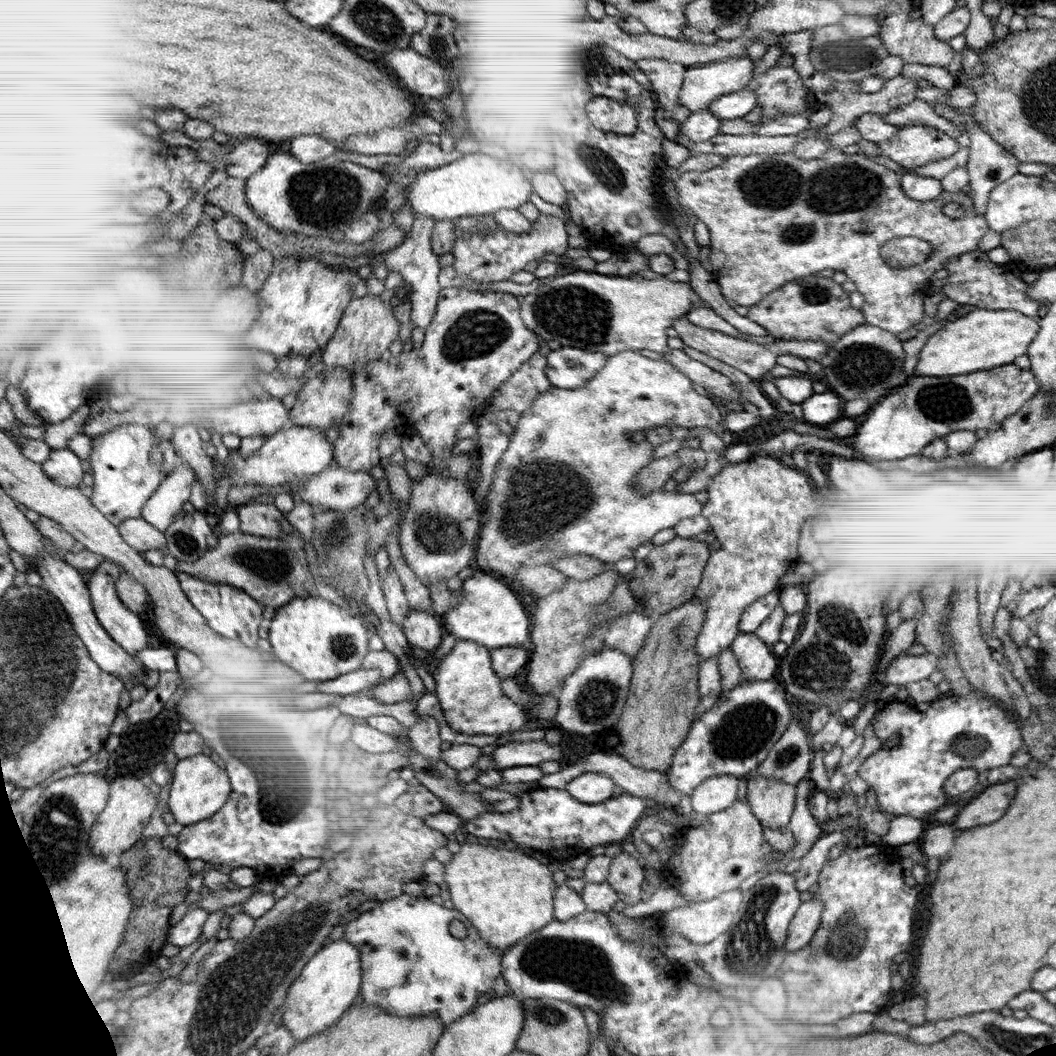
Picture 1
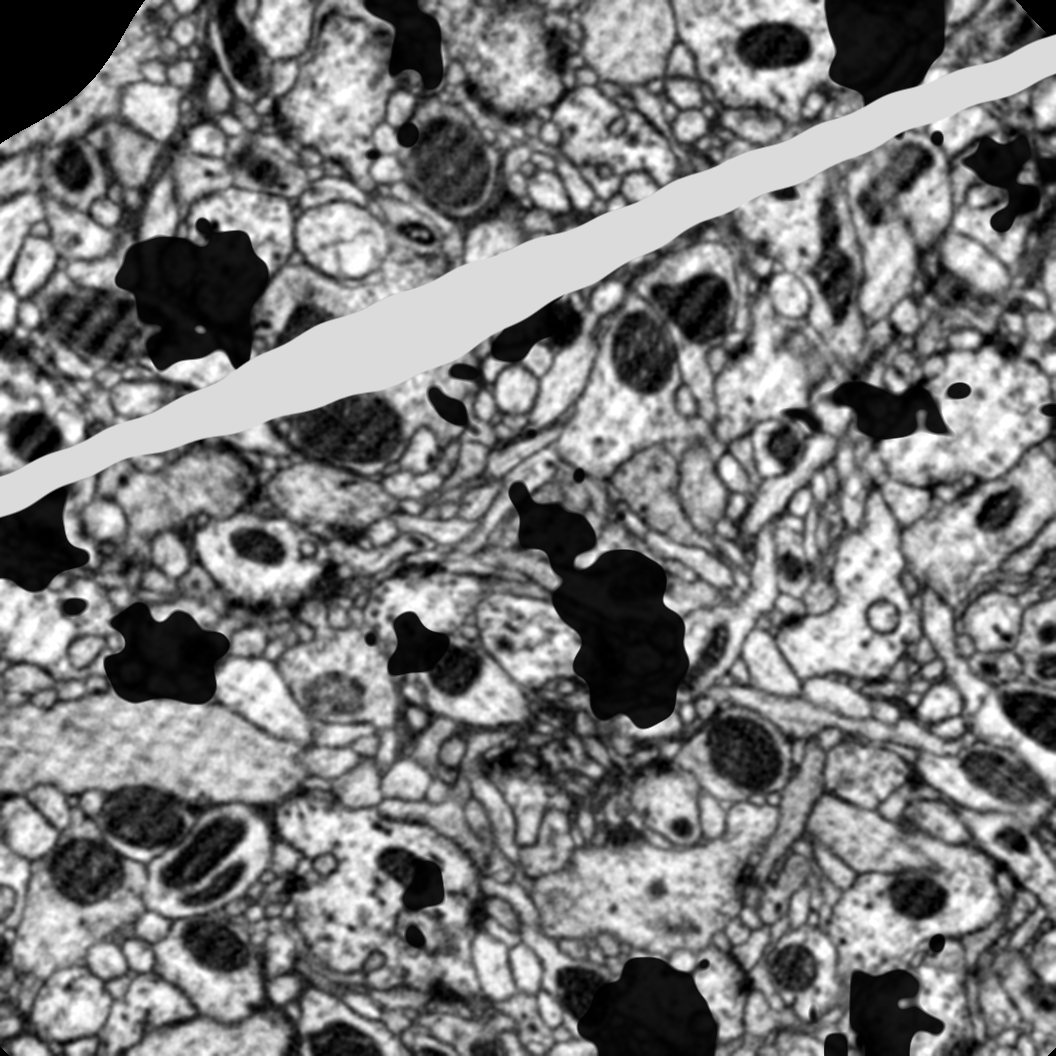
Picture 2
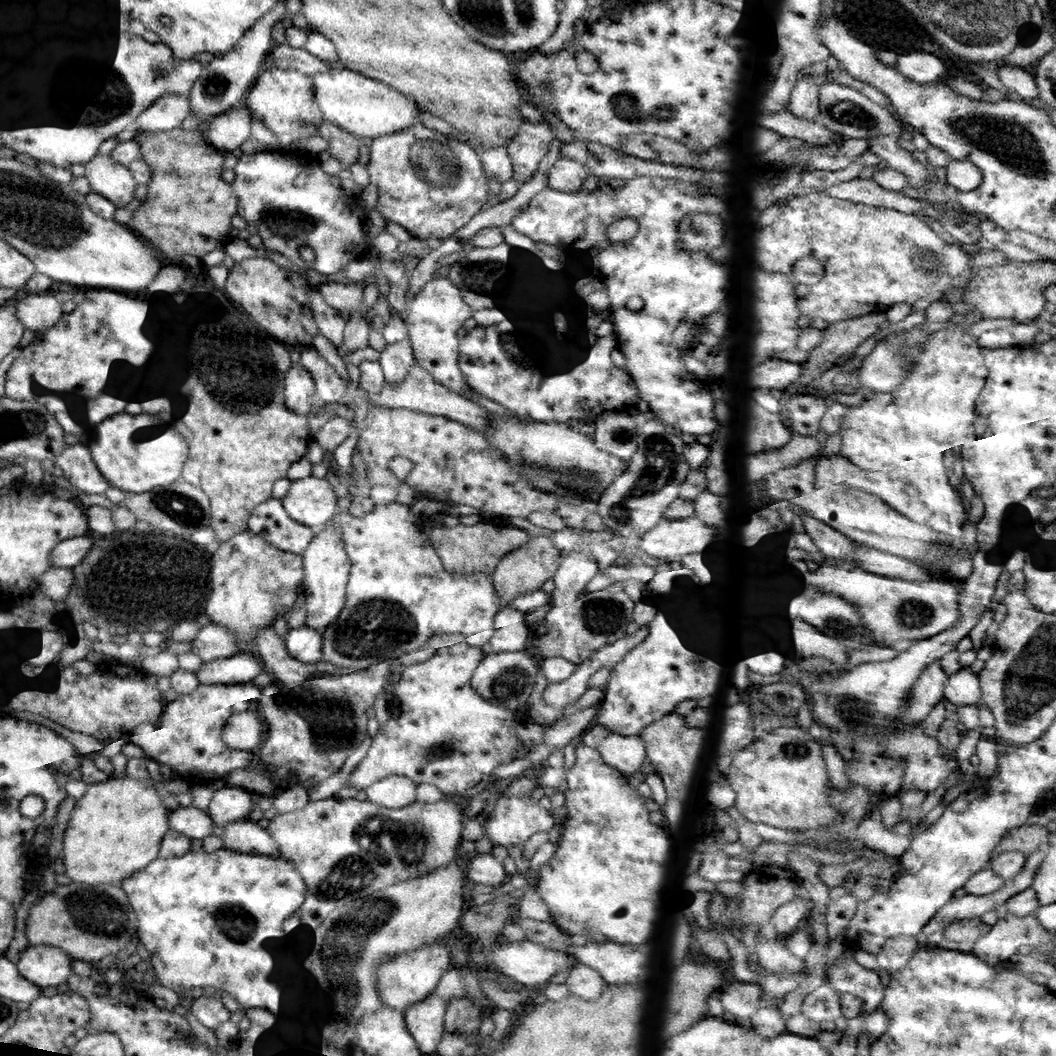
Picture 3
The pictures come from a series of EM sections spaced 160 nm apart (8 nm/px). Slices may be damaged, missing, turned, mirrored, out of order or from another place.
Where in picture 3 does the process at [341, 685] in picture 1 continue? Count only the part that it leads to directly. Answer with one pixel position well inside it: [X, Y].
[78, 468]

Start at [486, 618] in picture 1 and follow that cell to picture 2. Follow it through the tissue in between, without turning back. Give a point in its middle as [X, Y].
[558, 387]

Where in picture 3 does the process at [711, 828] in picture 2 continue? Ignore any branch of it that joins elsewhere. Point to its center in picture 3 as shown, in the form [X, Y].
[776, 375]

